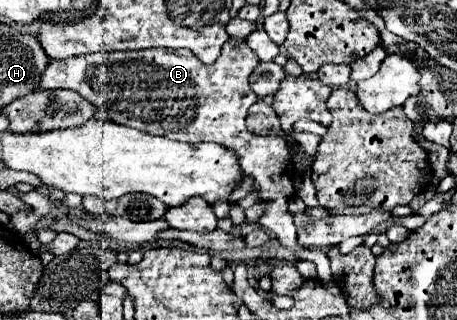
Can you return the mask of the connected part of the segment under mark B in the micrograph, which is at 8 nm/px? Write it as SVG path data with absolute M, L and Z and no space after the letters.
M231 37L213 65L203 65L189 49L141 49L141 51L115 51L115 53L93 53L83 57L73 57L71 61L51 61L49 67L43 71L39 89L73 89L91 101L99 111L107 111L109 119L115 123L151 133L163 135L175 141L197 143L197 141L213 141L223 147L229 147L237 153L239 165L245 175L255 177L253 187L261 191L261 201L271 201L261 217L261 225L271 229L275 237L281 241L285 249L291 249L297 259L307 259L317 265L317 279L325 285L333 283L331 261L321 249L305 249L297 245L297 233L293 225L293 217L287 209L287 201L293 197L293 169L291 169L291 155L287 141L279 135L257 135L251 133L245 125L247 109L257 101L257 95L249 89L249 75L257 67L257 55L247 47L245 39Z

